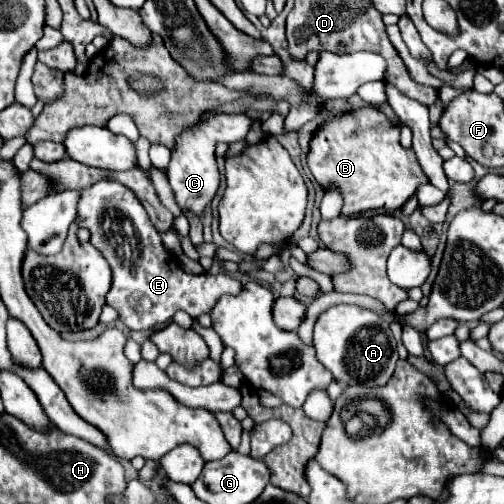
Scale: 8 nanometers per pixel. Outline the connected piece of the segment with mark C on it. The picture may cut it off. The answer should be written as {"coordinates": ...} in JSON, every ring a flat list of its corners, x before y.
{"coordinates":[[215,112,195,126,187,128,181,136,175,140,175,148,171,150,171,162,167,166,167,178,175,194,175,202,181,210,189,210,195,216,201,216,205,206,211,204,215,198,219,184,221,184,221,174,215,162,215,146,219,142,237,142,247,136,251,128,251,118,247,114,223,114]]}

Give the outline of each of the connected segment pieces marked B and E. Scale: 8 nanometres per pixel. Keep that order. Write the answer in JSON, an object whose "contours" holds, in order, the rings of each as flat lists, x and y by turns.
{"contours":[[[361,108,351,116,341,116,323,124,311,140,307,162,323,190,335,188,341,192,341,214,345,216,365,214,367,210,383,210,391,214,401,208,421,184,429,182,415,152,405,150,399,144,399,128,371,108]],[[101,180,81,190,81,200,77,204,77,220,79,220,79,228,85,228,91,232,91,238,89,238,91,244,97,250,101,250,101,254,111,266,113,280,111,280,111,290,107,294,107,304,117,310,119,320,129,330,157,330,165,326,167,322,171,322,177,310,187,312,191,318,199,318,201,314,209,314,213,304,217,304,221,296,237,294,243,288,239,280,225,276,225,274,217,274,217,276,215,274,187,274,185,270,181,270,181,266,175,262,175,256,171,256,169,250,165,250,159,232,153,228,137,196,133,196,133,192,125,188,123,184,117,184,113,180]]]}

